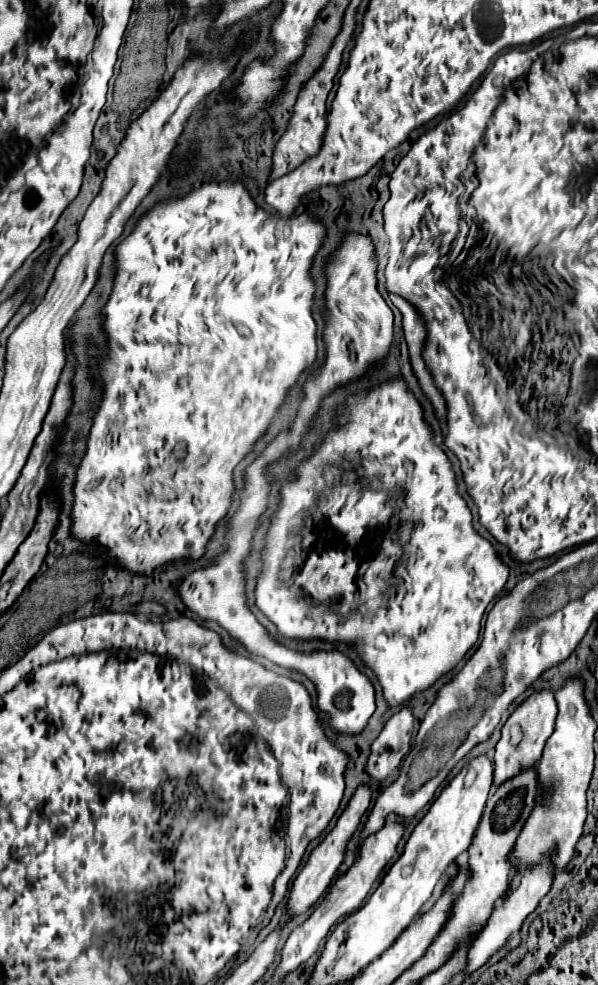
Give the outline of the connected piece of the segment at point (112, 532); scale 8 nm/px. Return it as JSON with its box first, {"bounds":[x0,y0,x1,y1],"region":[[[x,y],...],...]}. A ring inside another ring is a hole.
{"bounds":[72,183,324,575],"region":[[[206,183],[182,199],[162,201],[152,207],[138,221],[132,235],[128,235],[116,247],[116,281],[110,301],[102,309],[106,317],[104,327],[108,333],[110,353],[106,355],[106,361],[96,365],[96,377],[104,381],[104,401],[94,415],[88,453],[78,467],[74,485],[76,503],[72,509],[72,533],[80,541],[98,541],[116,555],[122,567],[146,575],[150,575],[164,561],[200,557],[204,553],[214,525],[228,515],[232,505],[232,469],[250,452],[254,441],[267,431],[274,407],[278,407],[286,391],[316,359],[316,323],[312,317],[314,283],[310,281],[308,269],[312,265],[314,253],[322,245],[322,239],[324,227],[306,213],[288,219],[272,217],[254,205],[252,197],[242,185]]]}

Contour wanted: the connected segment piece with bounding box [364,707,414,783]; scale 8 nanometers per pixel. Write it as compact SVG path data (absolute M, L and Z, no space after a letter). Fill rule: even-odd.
M402 707L398 713L394 713L388 723L384 725L382 733L378 735L378 739L372 743L372 751L368 755L368 761L366 761L366 767L364 767L364 773L368 775L368 781L370 777L374 777L374 781L384 781L402 761L402 757L408 753L410 749L410 737L412 737L412 711L410 707Z

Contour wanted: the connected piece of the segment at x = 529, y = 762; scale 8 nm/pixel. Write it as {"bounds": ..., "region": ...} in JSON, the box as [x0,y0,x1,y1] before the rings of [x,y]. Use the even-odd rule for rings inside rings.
{"bounds":[494,689,558,785],"region":[[[540,689],[532,693],[524,703],[520,703],[514,709],[514,713],[508,717],[508,721],[502,727],[502,737],[496,745],[494,785],[500,785],[500,781],[506,781],[508,777],[514,777],[520,769],[528,769],[540,761],[542,749],[554,731],[556,715],[558,715],[558,707],[552,689]]]}

